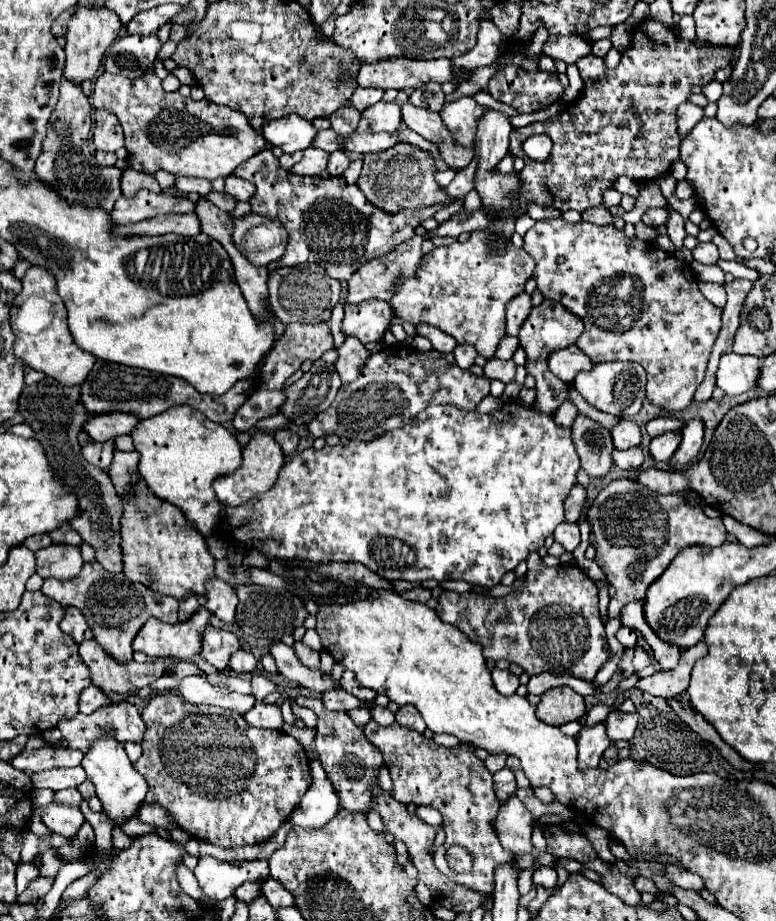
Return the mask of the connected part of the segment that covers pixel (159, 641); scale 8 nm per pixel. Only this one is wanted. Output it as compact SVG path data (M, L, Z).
M198 608L188 620L176 622L176 624L168 624L168 622L162 622L162 620L152 618L152 620L148 620L148 622L140 628L140 632L138 632L138 636L134 638L132 646L134 646L134 650L140 650L140 652L144 652L146 656L152 656L152 658L170 656L170 658L192 660L192 662L196 662L196 666L202 668L206 674L218 674L223 677L230 677L231 669L228 668L219 671L214 668L214 666L210 666L208 662L204 662L204 660L200 658L200 654L198 654L198 652L200 652L200 646L202 646L202 644L200 644L200 642L202 642L202 632L204 632L204 628L208 626L210 618L212 618L212 612L206 610L206 608Z

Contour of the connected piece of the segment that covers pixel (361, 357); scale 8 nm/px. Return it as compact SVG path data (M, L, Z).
M346 336L346 340L336 348L336 352L338 352L338 360L336 360L334 368L340 374L342 382L348 384L348 382L356 380L360 366L366 362L370 352L364 348L364 344L360 340L356 340L352 336Z

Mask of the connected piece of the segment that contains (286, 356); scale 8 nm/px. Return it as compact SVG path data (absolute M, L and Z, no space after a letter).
M288 324L284 334L276 340L274 348L260 366L260 388L264 390L282 390L284 382L300 368L304 360L318 360L326 350L334 348L334 338L328 324Z

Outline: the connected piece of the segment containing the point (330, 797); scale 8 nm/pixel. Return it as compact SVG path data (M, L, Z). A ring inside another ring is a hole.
M318 758L310 762L312 786L300 800L300 808L292 812L290 822L300 828L324 828L340 810L340 800Z

